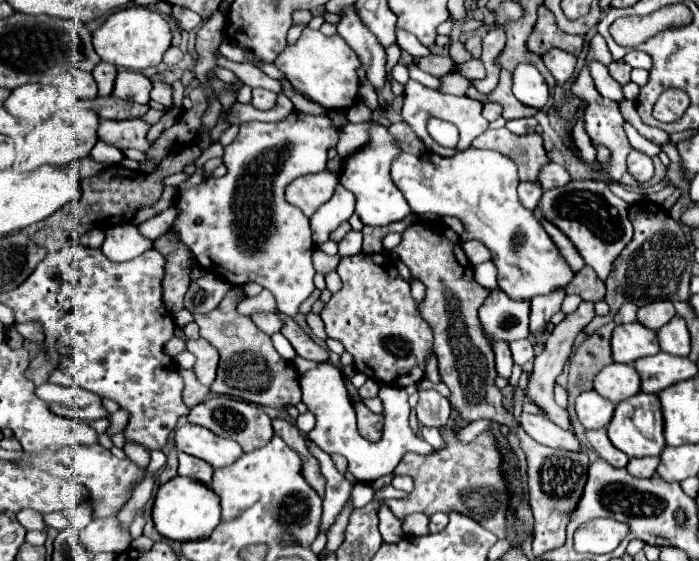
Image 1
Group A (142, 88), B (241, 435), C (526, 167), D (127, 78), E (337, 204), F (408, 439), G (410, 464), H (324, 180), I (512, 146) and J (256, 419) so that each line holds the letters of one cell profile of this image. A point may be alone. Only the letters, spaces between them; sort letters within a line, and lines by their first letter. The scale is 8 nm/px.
A D
B J
C I
E
F
G
H

